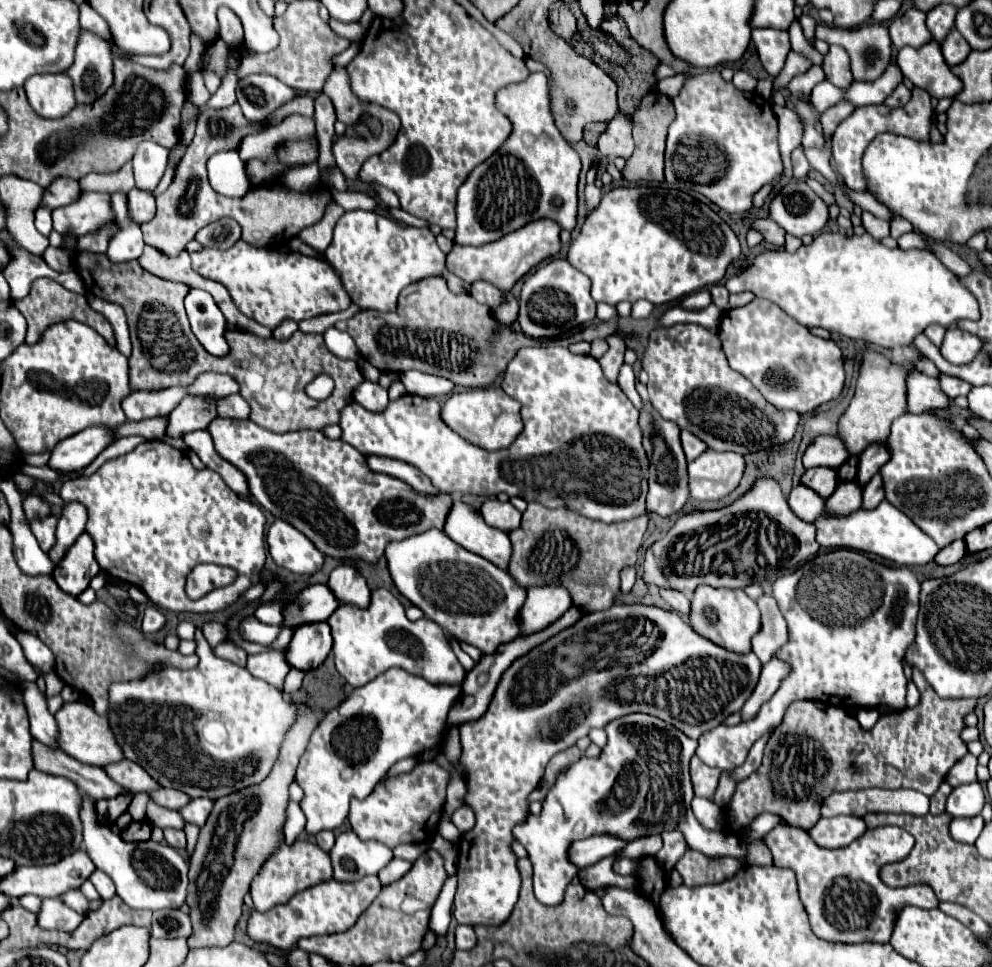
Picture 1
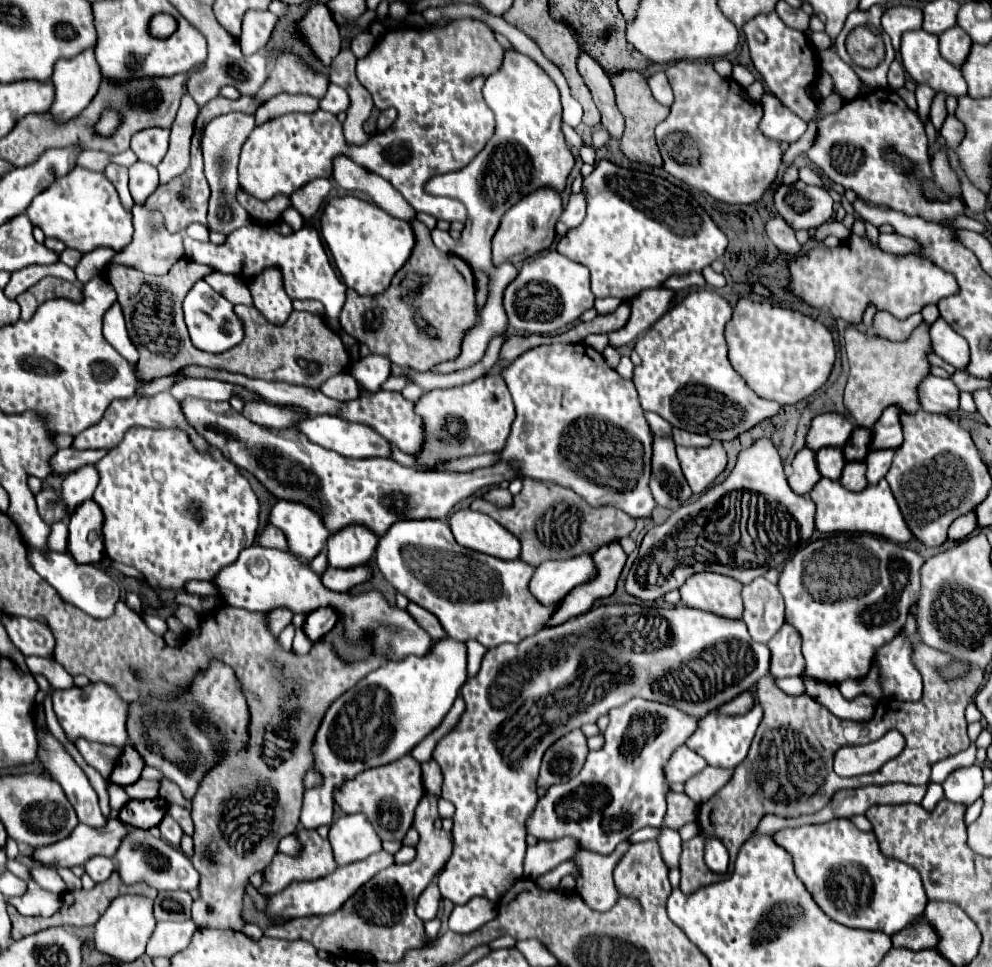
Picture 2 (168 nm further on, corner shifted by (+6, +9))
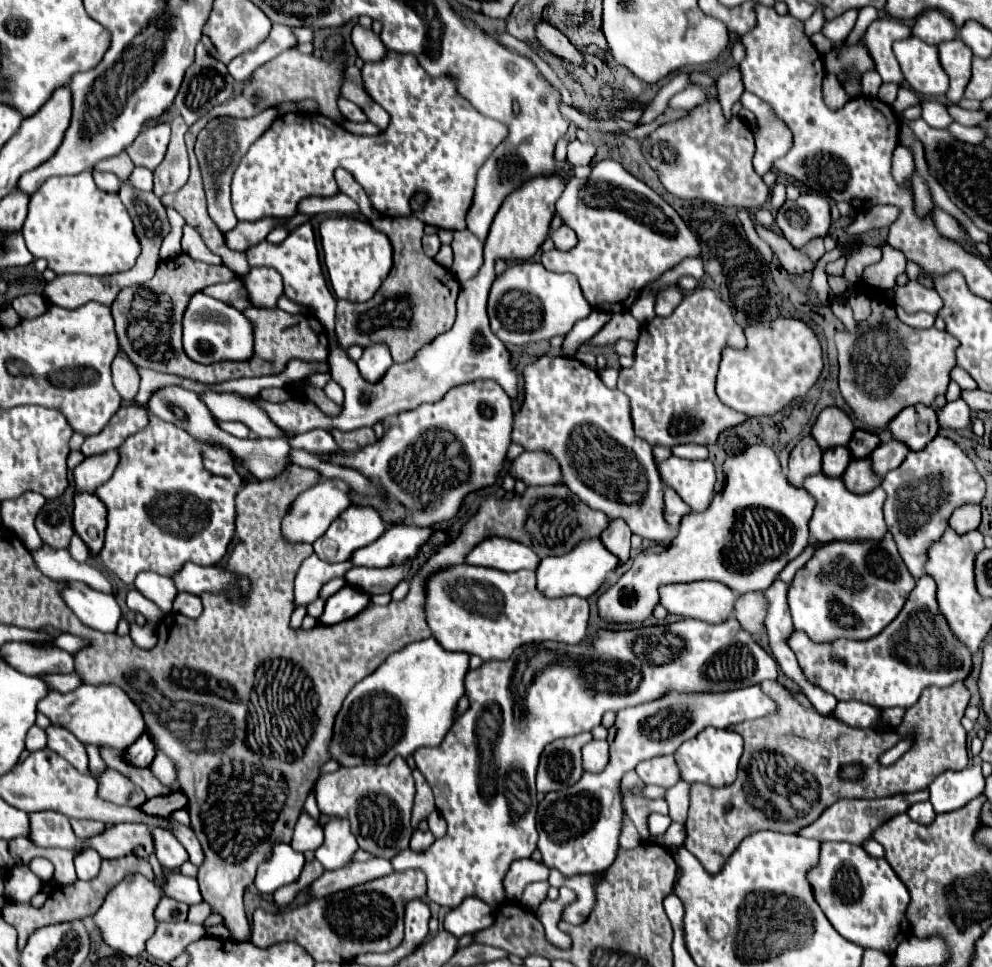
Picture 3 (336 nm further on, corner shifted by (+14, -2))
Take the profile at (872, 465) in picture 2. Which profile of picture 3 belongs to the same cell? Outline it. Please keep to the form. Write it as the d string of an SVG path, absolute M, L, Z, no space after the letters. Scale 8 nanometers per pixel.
M889 440L871 452L871 456L869 456L871 468L873 468L873 472L877 472L877 476L885 476L891 468L897 468L905 460L907 454L909 454L909 450L901 442Z

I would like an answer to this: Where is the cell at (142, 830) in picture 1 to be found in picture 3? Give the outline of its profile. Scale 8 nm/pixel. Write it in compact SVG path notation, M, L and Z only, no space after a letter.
M173 792L169 796L157 796L153 800L147 800L141 806L141 812L149 812L149 816L171 816L171 812L185 808L187 800L183 792Z

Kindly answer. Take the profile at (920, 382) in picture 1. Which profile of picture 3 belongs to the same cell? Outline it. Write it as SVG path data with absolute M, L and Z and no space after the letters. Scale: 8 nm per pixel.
M961 398L947 402L945 406L937 406L935 412L937 412L937 422L945 428L961 430L967 428L967 424L971 422L971 410Z

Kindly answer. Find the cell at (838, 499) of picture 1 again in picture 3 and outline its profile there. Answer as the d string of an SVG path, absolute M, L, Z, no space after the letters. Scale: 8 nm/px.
M863 458L863 460L851 460L849 468L843 474L843 484L853 492L853 494L865 494L871 492L873 488L877 488L881 484L881 478L875 476L869 468L871 460Z

